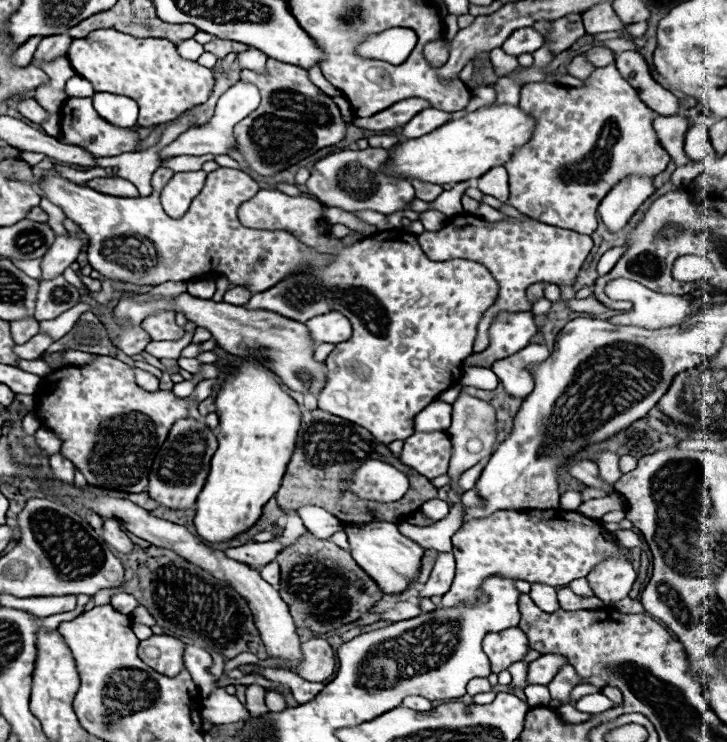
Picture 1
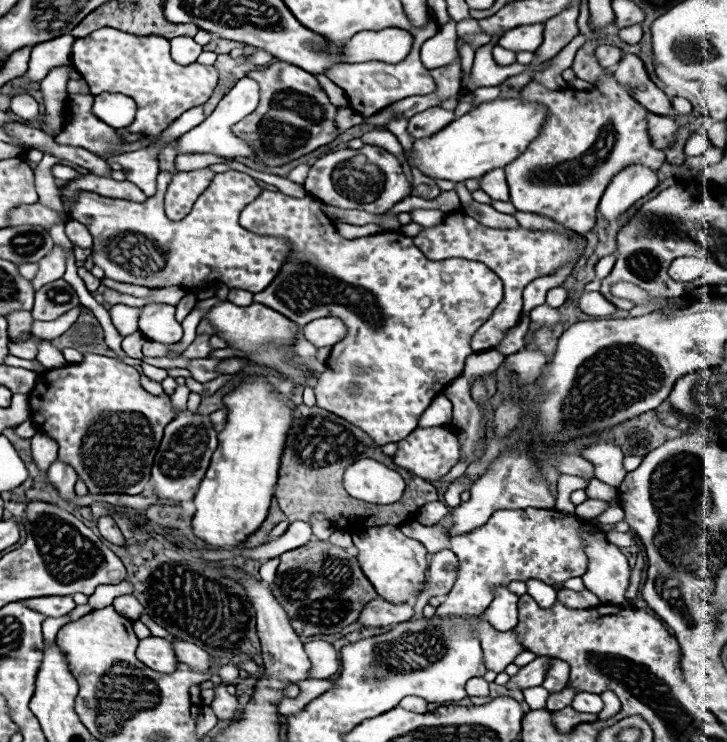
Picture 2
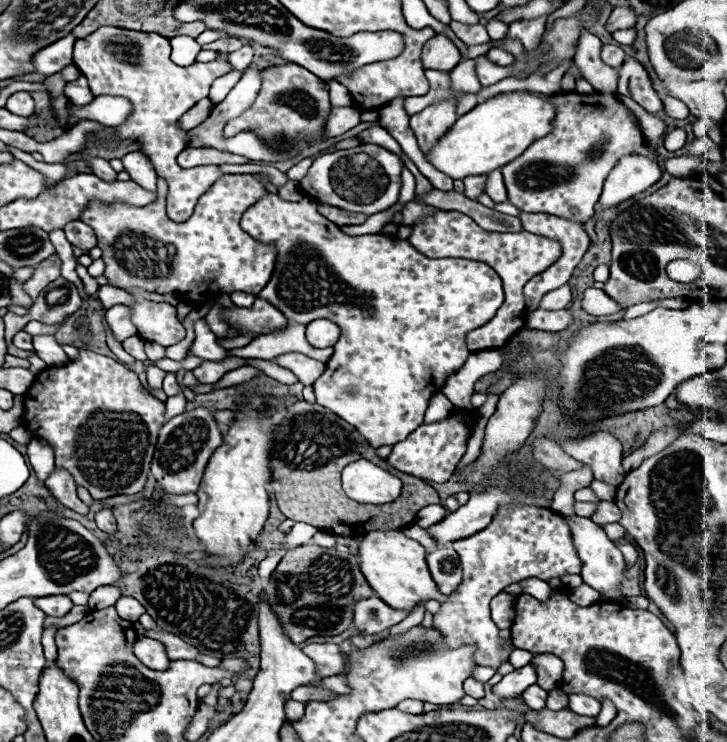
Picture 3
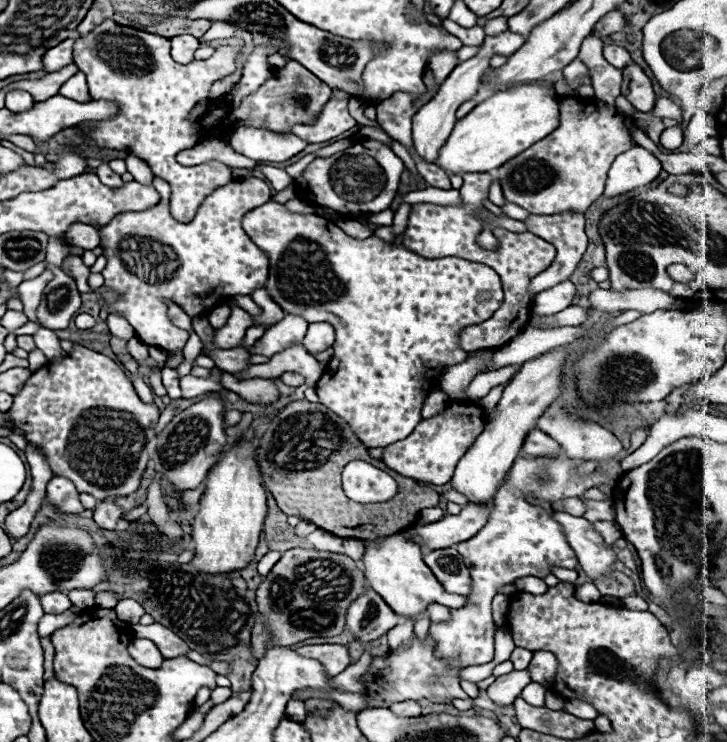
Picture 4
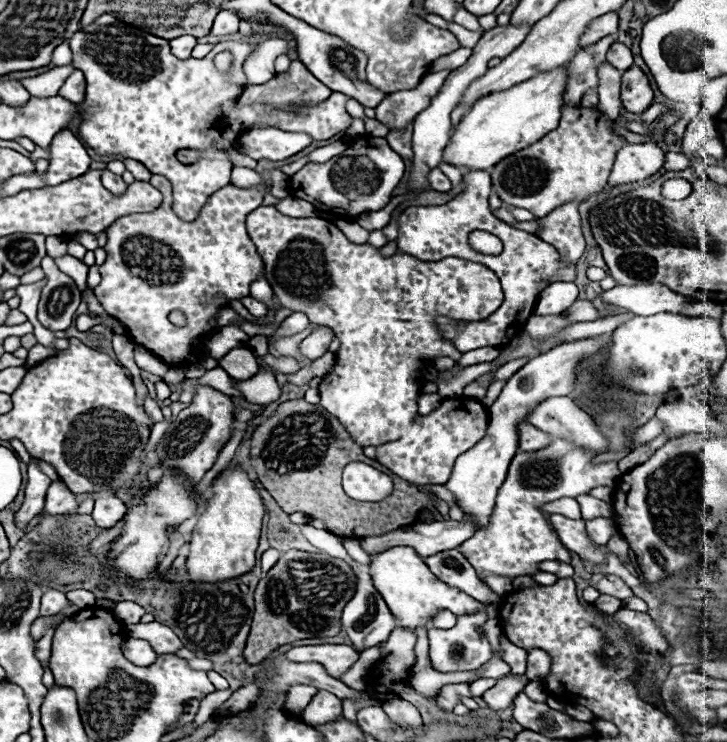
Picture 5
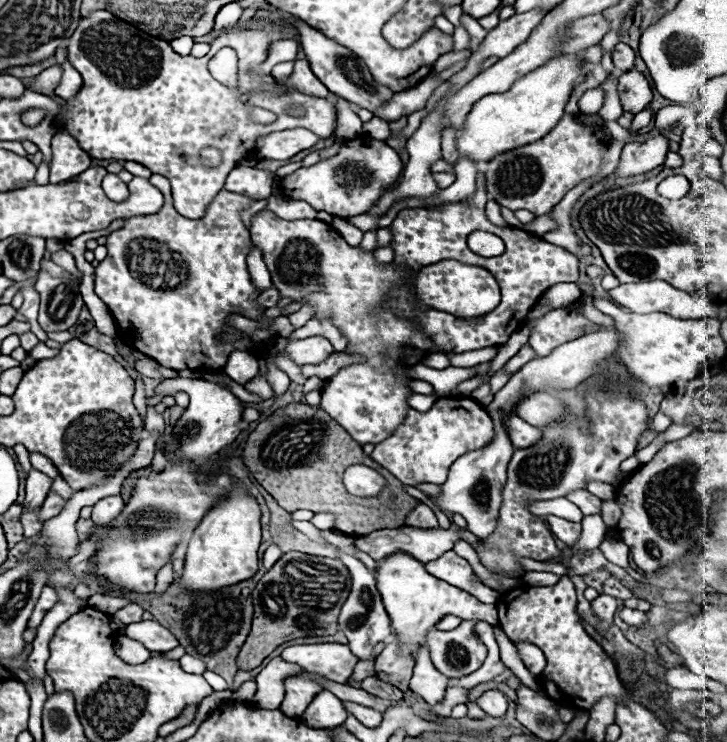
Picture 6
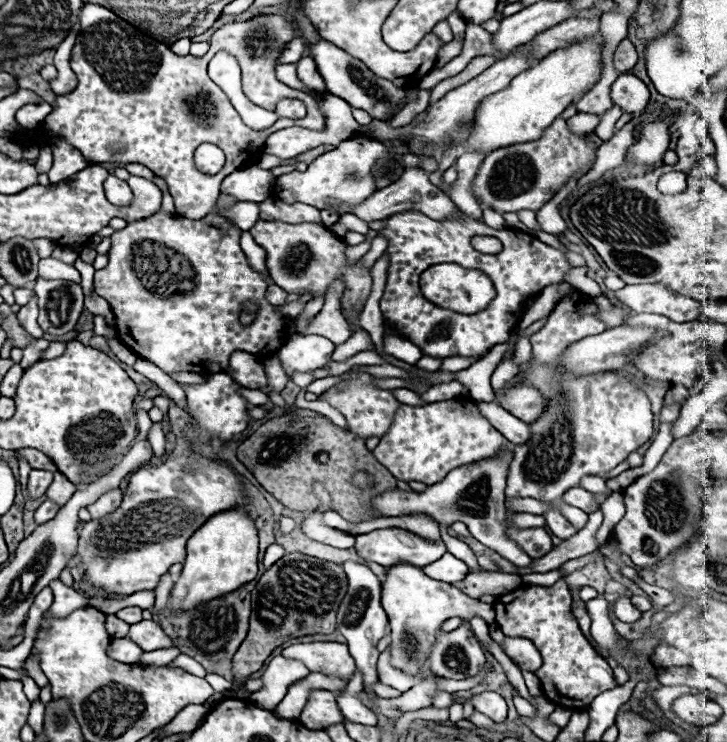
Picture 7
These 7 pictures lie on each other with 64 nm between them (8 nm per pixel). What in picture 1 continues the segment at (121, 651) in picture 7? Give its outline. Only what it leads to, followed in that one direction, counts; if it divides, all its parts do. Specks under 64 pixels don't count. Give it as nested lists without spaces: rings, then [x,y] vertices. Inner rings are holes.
[[[154,634],[148,640],[140,642],[138,656],[152,670],[164,676],[176,676],[184,668],[182,650],[184,650],[184,644],[178,638],[172,638],[166,634],[160,634],[160,636]]]

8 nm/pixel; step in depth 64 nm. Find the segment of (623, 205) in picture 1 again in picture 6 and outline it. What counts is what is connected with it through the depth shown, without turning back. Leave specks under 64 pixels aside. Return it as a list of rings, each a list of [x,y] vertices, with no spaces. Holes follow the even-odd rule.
[[[664,132],[648,138],[646,142],[630,142],[624,146],[616,176],[636,176],[650,172],[664,164],[668,154],[668,138]]]

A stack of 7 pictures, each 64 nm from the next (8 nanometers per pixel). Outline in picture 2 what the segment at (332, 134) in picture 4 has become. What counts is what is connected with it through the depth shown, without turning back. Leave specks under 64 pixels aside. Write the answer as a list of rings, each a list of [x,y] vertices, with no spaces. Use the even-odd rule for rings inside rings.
[[[338,108],[338,112],[336,112],[336,130],[342,134],[352,126],[362,124],[362,120],[364,118],[358,112],[354,112],[352,108]]]

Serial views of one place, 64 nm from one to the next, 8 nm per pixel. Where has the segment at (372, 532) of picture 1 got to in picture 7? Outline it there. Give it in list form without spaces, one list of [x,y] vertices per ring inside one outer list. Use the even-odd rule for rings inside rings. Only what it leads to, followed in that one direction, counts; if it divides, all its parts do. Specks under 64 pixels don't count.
[[[398,564],[386,570],[382,582],[382,606],[388,614],[392,636],[392,642],[386,648],[390,652],[390,664],[414,678],[420,676],[420,670],[426,666],[424,662],[428,662],[434,638],[440,634],[440,628],[448,618],[456,614],[476,614],[488,624],[494,624],[494,606],[474,600],[446,582],[426,578],[426,574],[412,564]]]

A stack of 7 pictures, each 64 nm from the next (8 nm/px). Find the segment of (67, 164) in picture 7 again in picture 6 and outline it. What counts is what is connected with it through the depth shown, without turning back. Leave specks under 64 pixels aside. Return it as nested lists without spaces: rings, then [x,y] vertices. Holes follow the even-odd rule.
[[[58,132],[51,139],[52,160],[50,163],[49,181],[58,184],[64,180],[74,178],[76,174],[90,168],[92,158],[76,146],[76,140],[70,138],[66,132]]]

